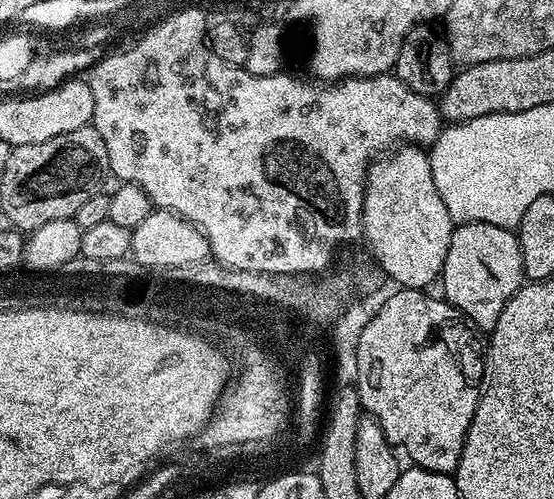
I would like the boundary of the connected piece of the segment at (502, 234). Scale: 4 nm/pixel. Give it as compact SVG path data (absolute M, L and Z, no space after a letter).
M483 222L455 225L452 240L448 244L448 256L444 256L442 265L440 294L456 307L471 327L479 326L483 332L494 330L496 320L500 320L500 312L504 312L508 300L512 300L514 293L526 281L524 256L520 252L518 235L513 229Z

